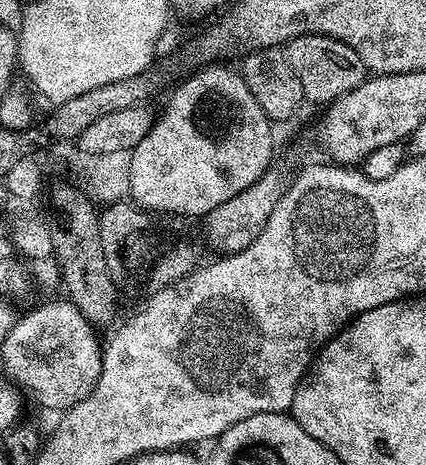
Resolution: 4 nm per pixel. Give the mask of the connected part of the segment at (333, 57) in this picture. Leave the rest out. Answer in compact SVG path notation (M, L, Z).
M301 35L287 43L284 52L299 80L302 99L306 103L330 105L361 86L367 76L363 62L350 46L323 35Z

